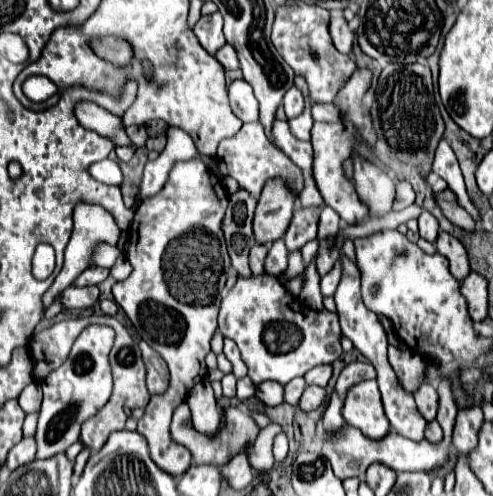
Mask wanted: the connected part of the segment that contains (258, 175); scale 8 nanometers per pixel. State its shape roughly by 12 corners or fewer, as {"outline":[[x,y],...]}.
{"outline":[[243,123],[219,143],[219,175],[253,197],[269,179],[303,191],[301,169],[265,135]]}

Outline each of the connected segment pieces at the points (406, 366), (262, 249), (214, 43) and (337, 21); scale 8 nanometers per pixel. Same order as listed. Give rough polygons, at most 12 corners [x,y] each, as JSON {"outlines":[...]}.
{"outlines":[[[389,345],[389,363],[407,391],[425,381],[415,351]],[[255,245],[249,251],[249,267],[253,275],[263,273],[267,255],[265,245]],[[221,13],[201,15],[193,33],[215,57],[225,45]],[[339,11],[331,13],[329,33],[341,53],[351,53],[353,33]]]}

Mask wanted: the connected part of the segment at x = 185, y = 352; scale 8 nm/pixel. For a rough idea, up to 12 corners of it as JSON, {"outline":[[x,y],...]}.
{"outline":[[201,159],[137,207],[111,289],[165,359],[137,431],[173,477],[173,409],[207,375],[231,271]]}

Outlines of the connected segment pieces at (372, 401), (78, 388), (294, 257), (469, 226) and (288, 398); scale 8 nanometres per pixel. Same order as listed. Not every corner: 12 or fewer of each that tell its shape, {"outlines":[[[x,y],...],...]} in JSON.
{"outlines":[[[375,379],[347,391],[341,415],[369,439],[389,433]],[[89,325],[43,383],[37,459],[109,399],[113,329]],[[291,251],[285,277],[305,271],[301,251]],[[451,191],[437,193],[443,215],[465,231],[475,231],[473,219]],[[303,377],[285,385],[285,403],[297,405],[305,389]]]}

